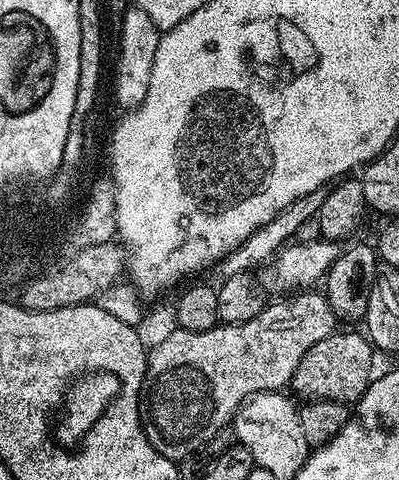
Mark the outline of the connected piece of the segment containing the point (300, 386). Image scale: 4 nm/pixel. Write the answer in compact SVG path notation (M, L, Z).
M335 330L328 338L316 342L316 346L304 354L300 366L296 366L292 388L306 400L357 402L375 375L374 356L376 357L374 345L361 331L358 332Z

